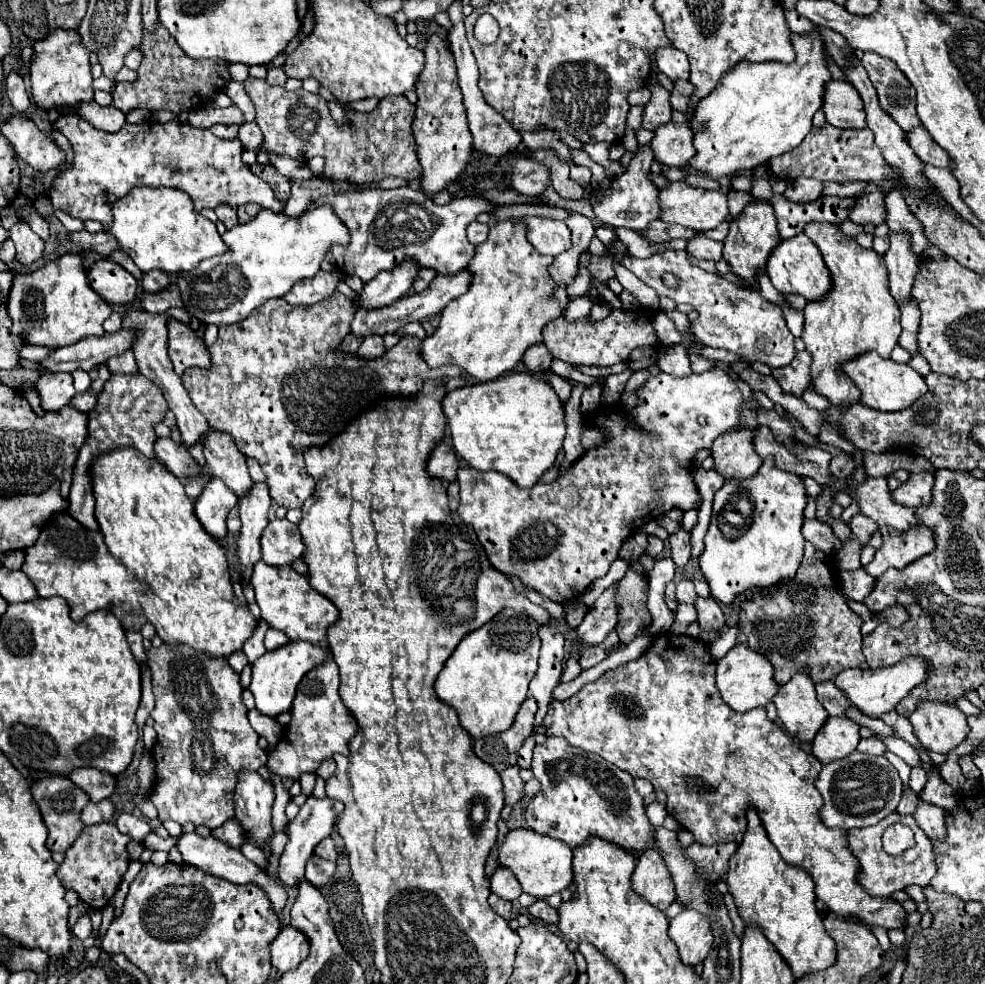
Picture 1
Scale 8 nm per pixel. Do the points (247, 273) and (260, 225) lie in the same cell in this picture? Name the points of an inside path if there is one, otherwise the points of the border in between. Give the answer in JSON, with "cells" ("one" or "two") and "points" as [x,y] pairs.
{"cells":"one","points":[[249,270]]}

